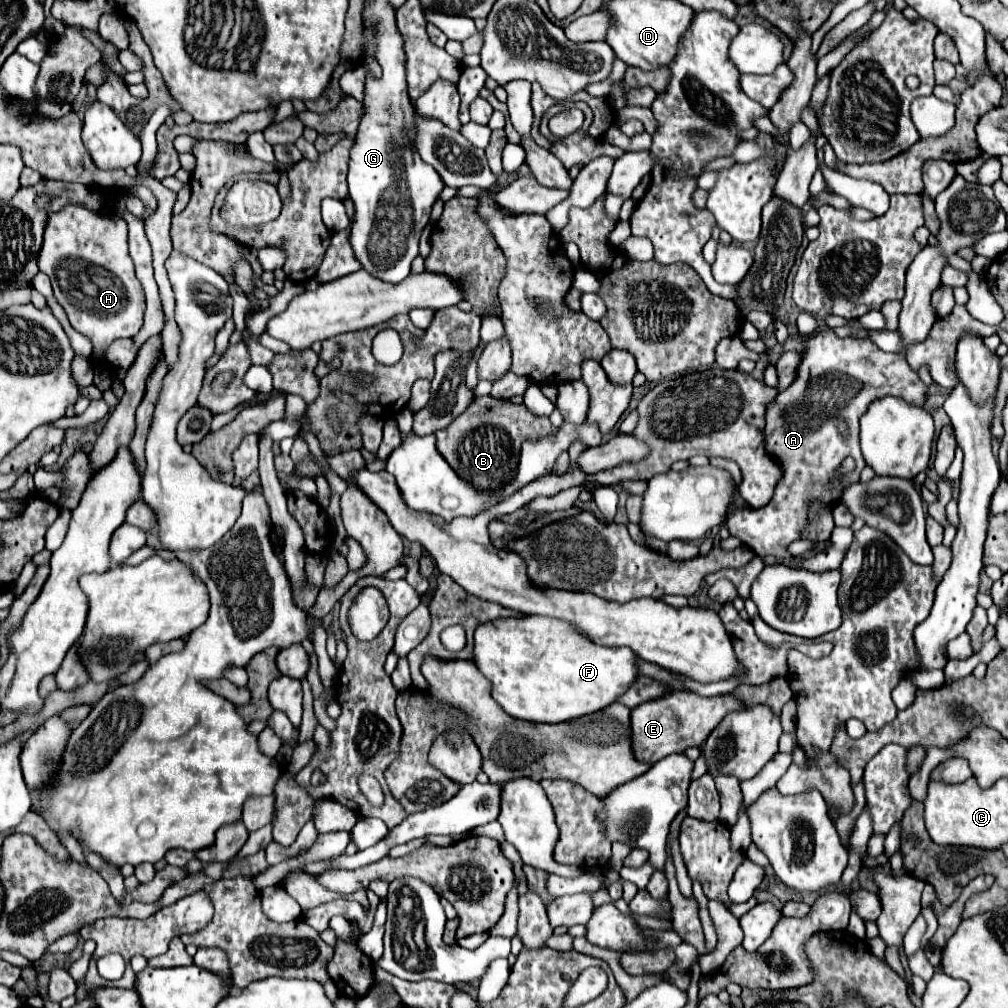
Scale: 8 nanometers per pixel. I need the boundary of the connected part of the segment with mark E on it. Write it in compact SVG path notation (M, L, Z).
M671 692L659 700L651 700L647 704L641 704L637 708L633 708L631 714L631 734L633 734L633 754L635 760L647 762L647 764L655 764L657 760L673 754L673 752L683 752L685 748L691 746L701 746L707 736L713 732L713 728L729 714L729 712L739 712L743 710L743 702L739 702L733 696L713 696L713 698L705 698L699 696L695 692Z

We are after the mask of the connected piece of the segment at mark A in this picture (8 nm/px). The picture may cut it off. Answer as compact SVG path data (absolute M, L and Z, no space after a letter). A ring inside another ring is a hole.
M831 328L817 332L805 346L795 382L779 392L775 402L767 406L767 450L783 464L785 474L777 484L771 504L757 510L735 510L727 518L731 536L741 538L757 556L777 556L791 568L797 568L801 558L793 558L787 552L787 546L793 540L799 540L807 526L807 502L813 498L823 504L837 504L841 488L859 480L859 472L865 466L859 448L859 418L867 412L869 404L883 396L903 396L903 400L913 402L915 406L923 406L927 400L927 386L923 386L903 354L887 354L869 340L837 338ZM841 416L849 422L851 434L847 438L839 436L835 426ZM847 456L855 458L855 470L841 476L837 490L829 490L831 482L837 478L837 468Z

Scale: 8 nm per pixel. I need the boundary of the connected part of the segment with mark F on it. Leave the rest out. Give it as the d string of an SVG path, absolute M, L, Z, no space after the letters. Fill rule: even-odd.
M527 616L527 618L499 618L485 622L475 630L475 664L493 686L493 700L513 718L527 722L559 724L593 712L599 712L623 696L633 682L637 682L637 654L631 648L605 648L593 644L579 628L569 622Z

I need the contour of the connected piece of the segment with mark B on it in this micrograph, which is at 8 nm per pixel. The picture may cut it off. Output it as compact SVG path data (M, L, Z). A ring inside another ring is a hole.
M493 396L477 398L467 412L451 422L449 428L437 432L437 450L459 474L459 478L479 486L479 490L499 490L503 482L515 476L515 466L519 464L521 444L527 440L543 438L543 434L555 434L555 426L549 418L535 418L523 404L513 404L509 400L499 400Z

